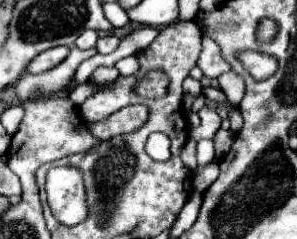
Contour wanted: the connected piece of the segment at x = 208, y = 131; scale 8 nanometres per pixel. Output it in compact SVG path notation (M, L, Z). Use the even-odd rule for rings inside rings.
M203 107L199 111L199 117L201 117L201 125L193 129L193 141L213 139L215 133L219 131L219 127L221 127L221 117L217 115L217 111L213 111L209 107Z

